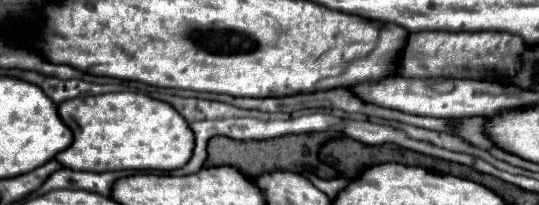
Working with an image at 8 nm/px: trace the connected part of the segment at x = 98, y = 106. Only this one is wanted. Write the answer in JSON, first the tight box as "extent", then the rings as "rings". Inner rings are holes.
{"extent":[56,92,192,170],"rings":[[[118,92],[72,98],[58,104],[58,116],[74,134],[70,148],[56,154],[56,160],[70,170],[176,170],[192,156],[188,122],[170,104],[144,94]]]}

